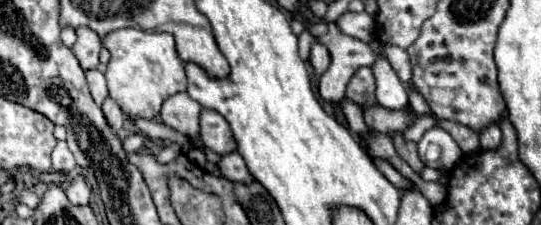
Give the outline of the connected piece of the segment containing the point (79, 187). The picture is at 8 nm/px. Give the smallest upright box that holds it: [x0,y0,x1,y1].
[65,175,89,205]

